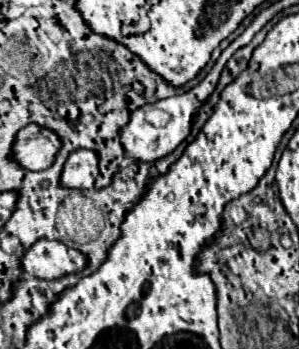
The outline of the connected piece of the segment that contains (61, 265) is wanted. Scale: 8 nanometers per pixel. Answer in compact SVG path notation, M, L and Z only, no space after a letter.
M41 238L23 254L21 270L27 276L53 280L71 272L79 272L85 268L85 264L87 260L79 250L67 248L57 240Z

